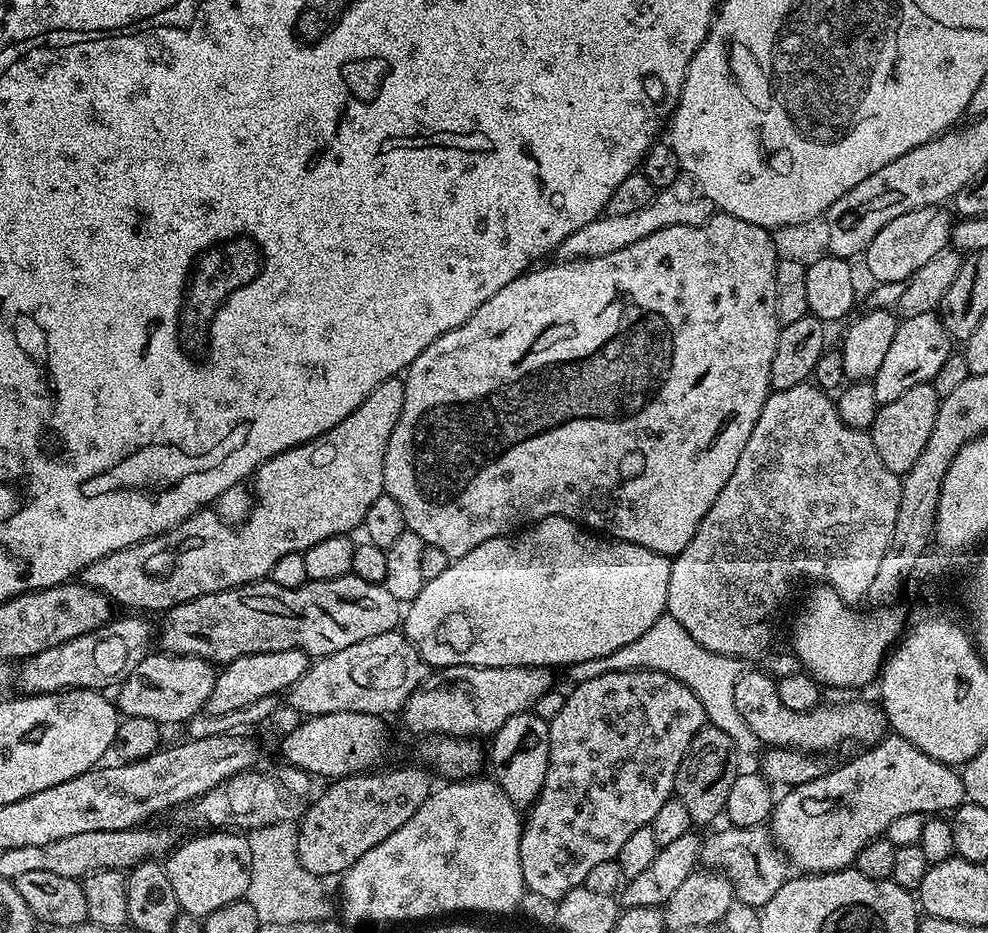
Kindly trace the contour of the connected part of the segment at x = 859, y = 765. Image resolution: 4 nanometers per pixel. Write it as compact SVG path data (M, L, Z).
M889 734L877 744L857 751L853 760L841 768L825 771L816 780L788 788L785 796L775 801L770 817L770 831L777 848L784 853L789 865L804 874L839 872L855 861L857 854L871 840L885 835L896 818L906 814L948 814L965 803L964 777L951 764L943 764L918 750L906 738Z

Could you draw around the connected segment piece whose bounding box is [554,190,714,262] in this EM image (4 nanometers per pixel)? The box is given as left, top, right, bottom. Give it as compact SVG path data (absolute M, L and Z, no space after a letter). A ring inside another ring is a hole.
M660 190L656 197L638 214L622 214L618 218L601 214L594 222L586 222L582 230L574 230L570 238L563 240L555 250L557 261L585 260L586 258L602 258L602 254L614 254L614 250L623 250L625 246L634 246L642 238L654 234L658 230L666 230L666 226L702 226L714 215L710 198L699 194L693 196L675 196L675 191Z

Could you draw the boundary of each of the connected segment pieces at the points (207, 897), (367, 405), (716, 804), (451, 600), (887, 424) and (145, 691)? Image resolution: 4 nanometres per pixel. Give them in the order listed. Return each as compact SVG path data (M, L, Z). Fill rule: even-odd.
M208 830L205 836L177 843L168 853L164 873L174 886L174 894L180 903L181 912L206 917L214 910L222 910L235 900L245 899L250 886L249 837L236 830Z
M393 378L382 382L370 390L366 402L342 418L338 426L323 432L317 440L299 444L267 460L254 473L254 503L244 523L235 526L225 524L215 510L201 510L183 520L177 528L163 532L160 536L151 536L140 544L108 554L106 558L98 558L98 562L84 568L83 583L98 589L113 605L125 604L128 610L164 614L187 600L255 584L258 580L271 577L274 562L278 562L278 558L286 558L286 554L295 552L304 553L312 546L318 546L318 542L326 542L326 538L352 534L355 528L357 531L363 525L366 510L370 510L374 498L384 492L384 455L390 434L394 434L394 426L398 426L403 401L403 379Z
M706 726L694 734L694 742L690 742L690 750L686 750L678 766L674 789L675 799L686 806L693 825L700 826L721 819L726 798L730 798L730 786L734 786L734 778L738 774L736 759L736 747L734 742L730 742L730 734L726 734L726 730Z
M548 516L513 535L490 538L490 542L482 542L482 546L474 546L470 554L455 557L448 563L446 571L438 574L438 578L424 581L418 598L414 598L407 605L406 615L402 620L402 631L404 637L414 645L420 657L432 670L450 666L482 666L483 668L526 666L564 670L578 662L614 654L614 650L622 650L622 646L634 642L634 638L642 638L642 634L646 634L646 630L650 630L650 626L654 626L654 622L658 622L658 618L665 615L671 573L672 560L654 550L646 550L642 546L628 544L624 540L613 540L600 534L593 534L577 524L575 520L567 520L561 516Z
M930 382L910 386L910 390L898 394L894 402L880 405L870 435L874 442L874 450L878 450L878 458L882 458L886 470L903 474L912 469L914 462L918 462L922 450L926 450L926 441L930 439L930 433L934 430L934 418L938 415L939 405L940 396Z
M149 654L119 685L118 708L124 716L150 718L155 724L187 725L190 718L207 709L210 692L214 690L217 669L208 660L197 656L169 656ZM156 655L156 656L155 656Z

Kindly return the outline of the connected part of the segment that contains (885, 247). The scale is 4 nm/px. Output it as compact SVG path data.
M937 206L935 208L919 208L918 210L914 210L913 212L907 212L906 214L902 214L898 218L894 218L894 222L886 222L886 226L882 226L882 230L878 230L878 234L874 234L874 238L871 242L868 243L868 247L864 249L862 253L862 261L864 260L864 264L868 267L868 272L870 275L873 276L875 283L877 285L890 283L890 282L901 282L903 279L909 278L910 274L913 274L916 270L921 269L923 265L926 264L933 258L939 251L947 249L949 247L950 241L952 239L952 226L954 223L953 217L950 215L948 217L947 207L944 206Z

